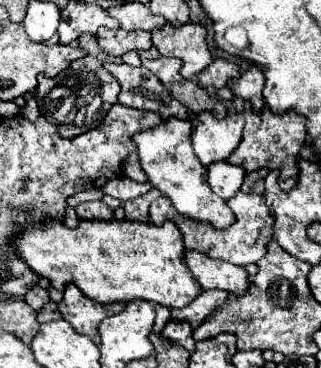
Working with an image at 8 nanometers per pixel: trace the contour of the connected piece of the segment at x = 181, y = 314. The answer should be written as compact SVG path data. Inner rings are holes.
M203 291L189 305L181 309L171 309L171 317L177 321L187 321L191 323L193 329L197 329L205 321L205 317L213 313L215 307L225 303L225 299L227 299L225 291Z

